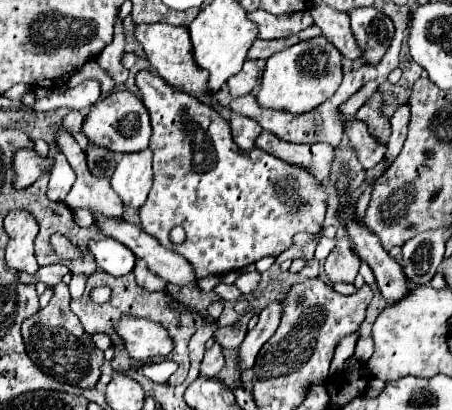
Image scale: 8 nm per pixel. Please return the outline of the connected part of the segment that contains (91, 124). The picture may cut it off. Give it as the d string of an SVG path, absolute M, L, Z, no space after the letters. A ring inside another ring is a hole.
M116 90L90 108L90 112L86 114L86 120L82 124L82 134L94 146L102 146L102 148L112 150L112 152L120 152L120 154L142 152L148 148L150 134L152 134L150 116L148 116L144 102L134 92Z

